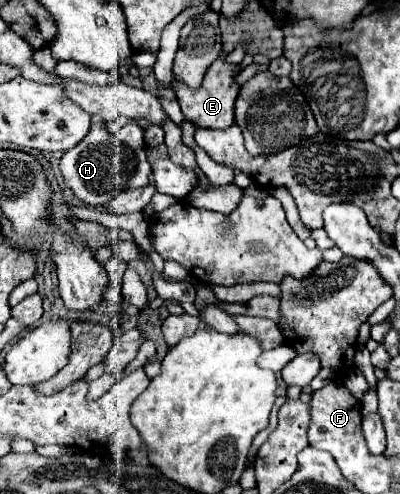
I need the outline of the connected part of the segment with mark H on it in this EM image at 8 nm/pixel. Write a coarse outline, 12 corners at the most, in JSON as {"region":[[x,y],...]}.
{"region":[[103,121],[63,153],[67,187],[87,205],[111,189],[147,187],[151,163],[137,123]]}

